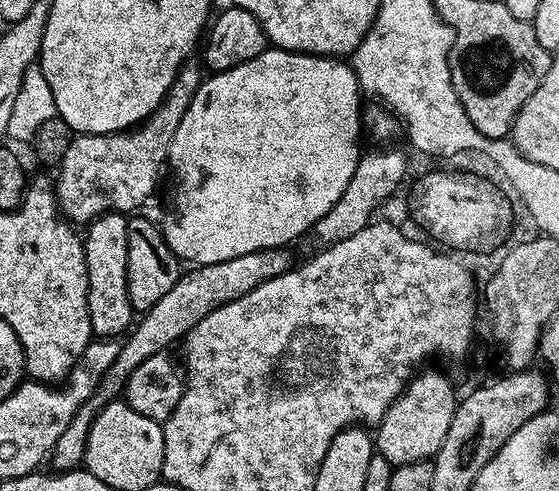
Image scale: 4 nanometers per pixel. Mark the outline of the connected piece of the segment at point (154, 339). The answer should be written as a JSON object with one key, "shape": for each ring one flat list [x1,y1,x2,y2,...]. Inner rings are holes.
{"shape":[[289,247,284,248,265,248,252,254,240,254,240,258,232,258,228,262,216,262,215,264,199,264,191,267,191,272,183,271,178,277,176,286,156,302,147,312,141,313,140,319,131,327,128,335,121,341,116,362,108,366,104,378,99,382,98,389,76,410,72,422,68,422,68,427,64,429,64,434,56,442,52,453,55,469,69,470,77,468,83,463,86,454,86,443,88,442,88,430,96,418,96,414,105,404,119,399,123,395,128,378,144,358,152,358,152,354,165,352,171,346,181,341,191,332,198,323,212,310,224,306,228,302,236,302,244,294,256,290,264,282,268,282,273,276,279,276,289,272,295,267,296,259,290,253],[127,339,127,340,126,340],[126,340,126,341,125,341]]}

